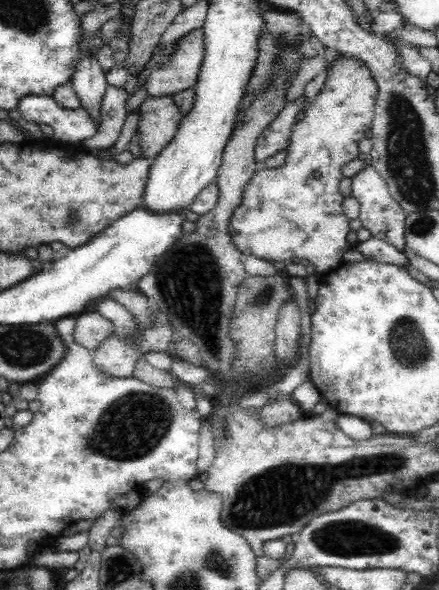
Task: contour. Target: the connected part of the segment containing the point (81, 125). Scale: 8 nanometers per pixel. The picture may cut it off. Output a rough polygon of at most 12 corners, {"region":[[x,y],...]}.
{"region":[[25,96],[26,121],[50,125],[62,146],[99,130],[84,106],[66,109],[50,96]]}

